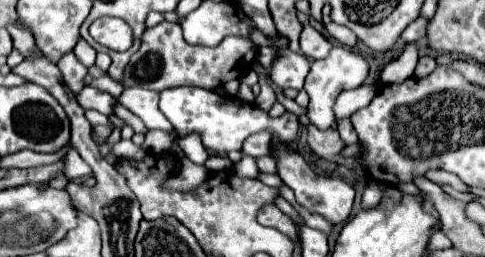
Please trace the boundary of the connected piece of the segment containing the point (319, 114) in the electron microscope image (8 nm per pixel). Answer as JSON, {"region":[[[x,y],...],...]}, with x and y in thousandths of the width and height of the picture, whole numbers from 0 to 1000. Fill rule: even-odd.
{"region":[[[689,179],[680,195],[676,226],[643,241],[639,288],[631,296],[631,319],[627,319],[627,350],[639,374],[639,405],[631,420],[631,451],[643,475],[643,490],[652,490],[656,506],[685,498],[693,482],[693,451],[685,436],[685,412],[689,412],[697,366],[709,358],[709,350],[722,350],[722,342],[738,342],[751,319],[755,296],[759,296],[755,233],[738,202],[730,202],[730,195],[713,187],[713,179]]]}

